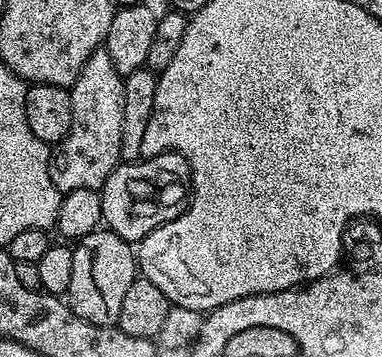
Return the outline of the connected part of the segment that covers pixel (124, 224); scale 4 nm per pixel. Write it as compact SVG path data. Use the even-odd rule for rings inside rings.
M152 154L136 162L122 162L101 188L101 221L116 236L137 244L156 228L176 220L188 209L192 187L190 165L183 154Z

